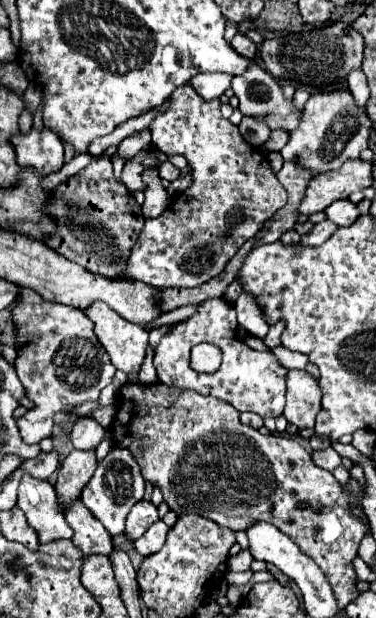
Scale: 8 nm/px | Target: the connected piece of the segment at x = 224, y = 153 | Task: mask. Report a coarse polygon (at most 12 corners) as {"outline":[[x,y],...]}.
{"outline":[[189,82],[149,130],[193,184],[145,220],[129,278],[223,272],[287,192]]}

